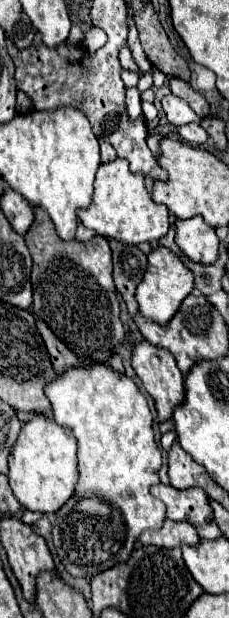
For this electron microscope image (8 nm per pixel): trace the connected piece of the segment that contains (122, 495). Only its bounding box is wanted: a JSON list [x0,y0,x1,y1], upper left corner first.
[44,362,166,578]

